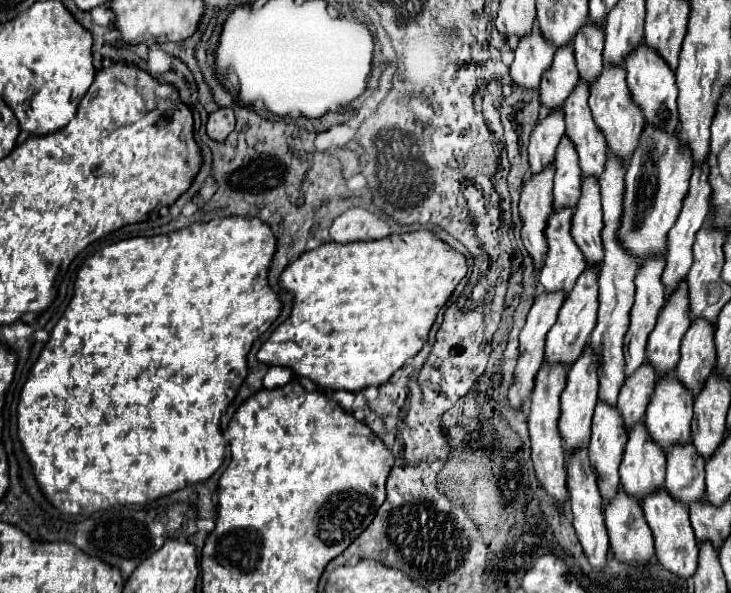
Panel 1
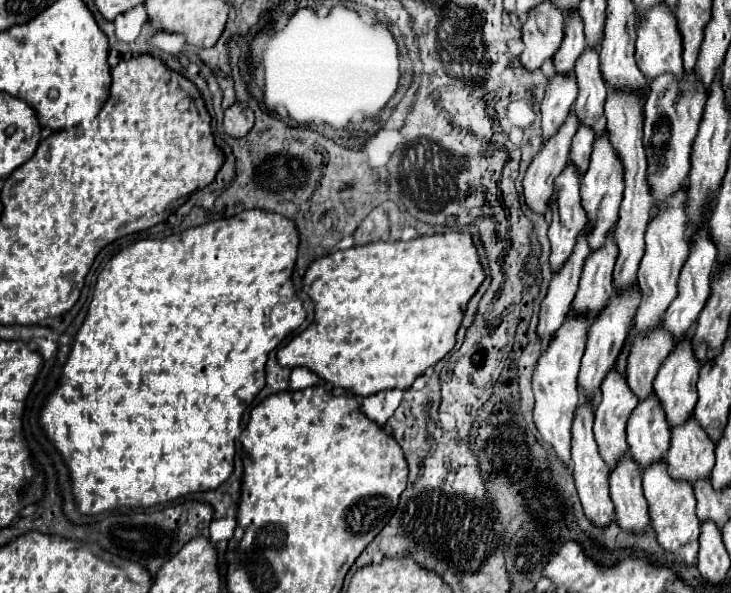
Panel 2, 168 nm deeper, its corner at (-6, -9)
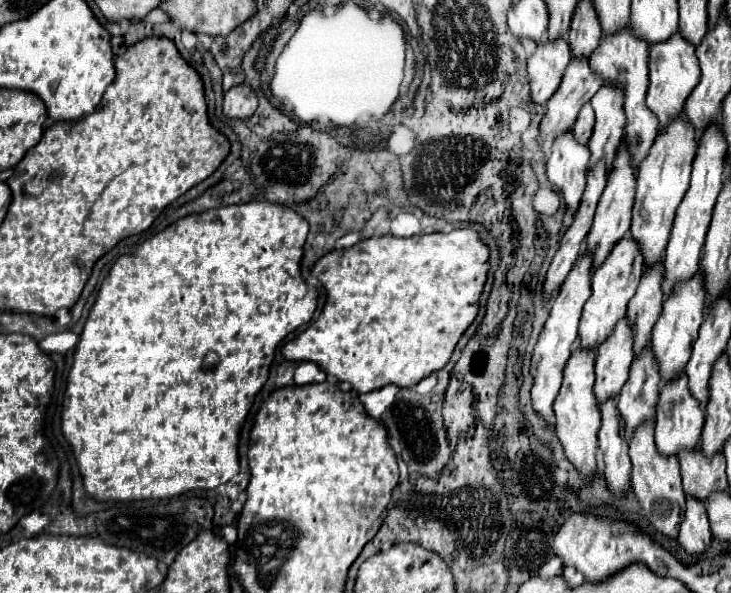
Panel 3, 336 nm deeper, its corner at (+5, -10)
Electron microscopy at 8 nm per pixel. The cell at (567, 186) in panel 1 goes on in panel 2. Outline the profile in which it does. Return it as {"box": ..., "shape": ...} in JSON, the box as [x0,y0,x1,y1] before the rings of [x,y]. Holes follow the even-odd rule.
{"box":[570,125,596,175],"shape":[[[582,125],[576,133],[576,137],[572,139],[572,153],[570,159],[576,161],[576,165],[580,165],[580,175],[584,175],[584,169],[588,169],[588,157],[592,153],[592,143],[594,143],[596,133],[592,131],[592,127]]]}

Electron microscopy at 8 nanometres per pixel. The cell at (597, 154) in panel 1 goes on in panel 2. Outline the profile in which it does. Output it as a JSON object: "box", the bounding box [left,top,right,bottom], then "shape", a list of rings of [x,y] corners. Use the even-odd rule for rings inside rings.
{"box":[574,47,608,137],"shape":[[[586,47],[578,57],[576,67],[578,81],[578,99],[574,101],[576,113],[580,113],[580,121],[584,125],[592,125],[596,129],[596,137],[606,131],[604,121],[604,97],[608,95],[608,85],[600,75],[600,57],[596,47]]]}

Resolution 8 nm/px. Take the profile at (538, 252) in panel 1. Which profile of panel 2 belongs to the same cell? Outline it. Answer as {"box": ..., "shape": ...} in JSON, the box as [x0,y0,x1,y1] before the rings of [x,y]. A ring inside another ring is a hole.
{"box":[524,109,580,213],"shape":[[[570,109],[564,125],[560,125],[558,133],[542,145],[526,171],[524,197],[530,209],[534,209],[536,213],[548,213],[548,201],[554,193],[554,179],[560,175],[560,169],[564,169],[570,159],[570,145],[578,127],[580,119],[574,109]]]}

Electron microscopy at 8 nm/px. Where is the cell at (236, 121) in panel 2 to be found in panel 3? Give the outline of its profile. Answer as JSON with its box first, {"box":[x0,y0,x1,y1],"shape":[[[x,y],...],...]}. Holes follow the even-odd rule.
{"box":[223,86,257,120],"shape":[[[233,86],[223,98],[223,114],[227,118],[247,120],[257,110],[257,96],[249,86]]]}

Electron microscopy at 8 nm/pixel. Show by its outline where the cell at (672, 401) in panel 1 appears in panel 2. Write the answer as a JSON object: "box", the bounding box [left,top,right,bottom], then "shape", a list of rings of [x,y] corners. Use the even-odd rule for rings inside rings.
{"box":[654,337,700,425],"shape":[[[684,337],[684,341],[676,343],[668,359],[660,365],[660,373],[656,375],[656,381],[654,381],[654,393],[658,395],[670,425],[680,425],[692,415],[698,401],[698,393],[696,393],[698,371],[700,371],[700,363],[696,361],[696,355],[692,355],[692,341],[690,337]]]}

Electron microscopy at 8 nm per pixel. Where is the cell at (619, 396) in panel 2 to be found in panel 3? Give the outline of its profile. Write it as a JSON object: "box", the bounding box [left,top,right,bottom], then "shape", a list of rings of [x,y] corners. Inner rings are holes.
{"box":[595,318,633,404],"shape":[[[623,318],[607,342],[597,348],[595,358],[595,398],[597,404],[605,404],[607,400],[615,400],[621,388],[629,378],[629,368],[633,364],[633,332]]]}

